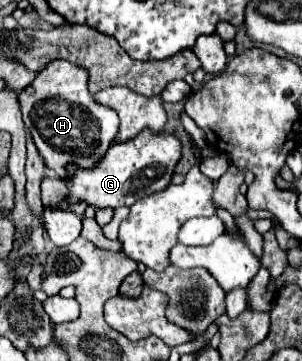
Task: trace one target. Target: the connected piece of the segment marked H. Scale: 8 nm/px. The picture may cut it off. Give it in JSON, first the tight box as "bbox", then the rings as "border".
{"bbox":[20,60,120,180],"border":[[[54,60],[42,72],[36,74],[36,80],[20,92],[22,118],[32,134],[36,148],[58,178],[68,180],[68,164],[88,170],[96,168],[96,162],[108,152],[108,146],[116,142],[120,118],[108,108],[100,106],[88,90],[88,70],[76,66],[68,60]]]}

